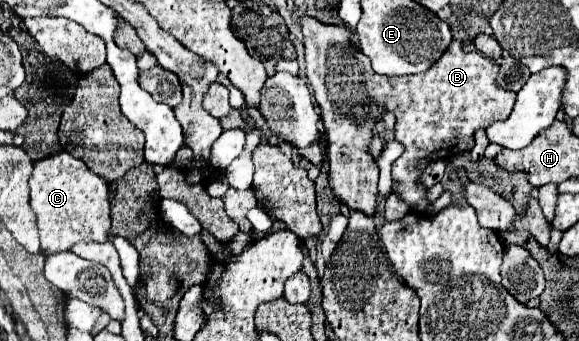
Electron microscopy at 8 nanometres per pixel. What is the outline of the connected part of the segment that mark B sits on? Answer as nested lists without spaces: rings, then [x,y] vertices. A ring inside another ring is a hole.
[[[304,16],[302,18],[302,34],[304,34],[304,46],[306,46],[306,76],[312,84],[316,102],[322,112],[322,122],[328,132],[328,162],[330,162],[330,186],[336,198],[340,198],[348,208],[360,208],[362,212],[374,214],[376,210],[376,184],[374,184],[374,158],[368,152],[368,146],[372,142],[374,128],[378,120],[382,120],[382,114],[388,110],[396,116],[396,140],[404,144],[402,156],[392,164],[392,190],[414,210],[428,212],[432,202],[426,198],[428,188],[420,182],[420,176],[424,174],[424,168],[434,160],[450,160],[456,154],[470,152],[474,148],[474,134],[480,128],[486,128],[492,124],[492,120],[504,120],[510,116],[516,92],[510,92],[502,86],[498,86],[498,72],[500,66],[488,58],[482,56],[478,50],[464,52],[460,46],[460,32],[456,30],[456,44],[426,72],[422,74],[410,74],[410,76],[384,76],[376,74],[370,66],[368,56],[364,56],[354,44],[352,44],[352,30],[348,26],[336,26],[336,24],[324,24],[318,18]]]

